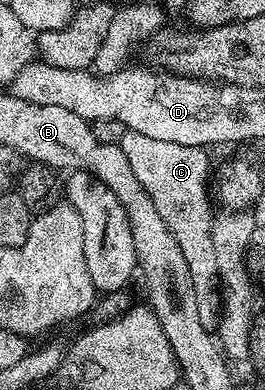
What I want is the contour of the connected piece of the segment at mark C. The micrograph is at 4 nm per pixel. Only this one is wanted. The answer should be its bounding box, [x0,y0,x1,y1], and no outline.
[120,131,221,334]

